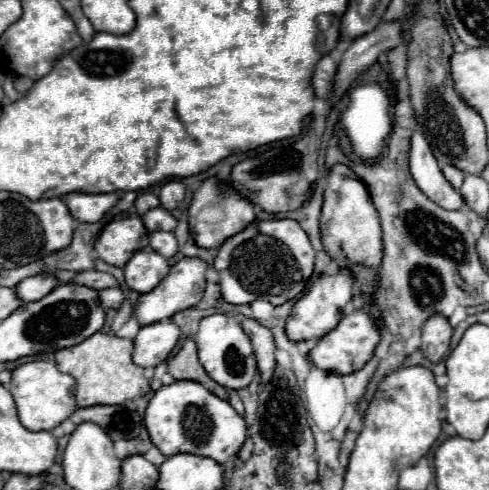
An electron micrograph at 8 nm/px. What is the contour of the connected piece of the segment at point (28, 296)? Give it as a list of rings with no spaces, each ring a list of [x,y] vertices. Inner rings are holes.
[[[39,273],[35,277],[29,277],[29,279],[23,279],[19,285],[17,285],[17,295],[29,303],[29,301],[39,301],[43,299],[47,293],[51,293],[55,287],[59,285],[59,279],[51,273]]]

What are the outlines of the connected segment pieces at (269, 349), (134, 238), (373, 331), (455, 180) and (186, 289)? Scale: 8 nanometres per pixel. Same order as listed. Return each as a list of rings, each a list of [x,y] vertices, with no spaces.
[[[243,317],[241,321],[243,331],[249,335],[253,349],[255,349],[255,357],[257,357],[257,367],[261,371],[263,381],[267,383],[271,379],[271,373],[275,371],[275,343],[271,337],[271,331],[267,327],[263,327],[261,323]]]
[[[139,215],[111,221],[95,241],[99,257],[115,267],[123,267],[131,259],[131,253],[145,249],[147,245],[149,235]]]
[[[357,309],[349,315],[343,315],[339,325],[333,331],[329,331],[317,343],[315,349],[311,349],[309,355],[311,355],[313,365],[317,365],[323,371],[333,371],[333,373],[343,373],[343,375],[359,371],[373,357],[373,351],[381,341],[381,329],[377,321],[381,321],[381,317],[375,317],[367,309]]]
[[[445,165],[445,167],[443,167],[443,175],[447,177],[447,181],[449,181],[455,189],[461,189],[463,177],[465,177],[465,173],[463,173],[461,169],[457,169],[457,167],[453,167],[453,165]]]
[[[183,257],[181,261],[177,261],[169,275],[149,293],[143,293],[135,305],[135,311],[133,315],[139,319],[141,325],[149,325],[149,323],[155,323],[155,321],[161,321],[161,319],[169,319],[171,315],[183,311],[183,309],[189,309],[189,307],[195,307],[201,297],[203,297],[203,291],[205,291],[205,271],[207,271],[207,263],[203,259],[197,259],[197,257]]]

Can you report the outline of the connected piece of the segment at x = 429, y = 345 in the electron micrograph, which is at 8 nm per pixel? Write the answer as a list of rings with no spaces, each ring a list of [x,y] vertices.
[[[435,313],[431,315],[423,325],[423,339],[421,339],[421,351],[431,361],[441,361],[449,351],[449,341],[453,335],[453,327],[447,317]]]

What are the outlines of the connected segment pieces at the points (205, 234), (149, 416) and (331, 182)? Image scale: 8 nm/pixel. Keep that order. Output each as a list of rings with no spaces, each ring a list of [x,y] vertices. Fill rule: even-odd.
[[[207,177],[199,185],[199,189],[195,191],[191,207],[189,207],[189,227],[191,227],[191,233],[193,233],[195,243],[199,247],[217,249],[227,237],[243,231],[249,223],[255,221],[255,205],[247,197],[243,197],[239,191],[235,191],[231,187],[233,185],[229,181],[219,181],[217,177]],[[207,207],[213,207],[213,209],[221,211],[223,215],[199,215]]]
[[[173,381],[171,385],[157,389],[145,411],[145,427],[153,445],[167,457],[177,453],[195,453],[207,455],[219,463],[237,455],[247,437],[243,417],[235,413],[229,401],[213,395],[197,381]]]
[[[333,165],[327,175],[321,211],[321,237],[325,249],[337,261],[337,265],[349,267],[355,279],[361,283],[363,291],[371,293],[375,287],[375,275],[379,271],[383,255],[379,217],[365,183],[347,165]]]

